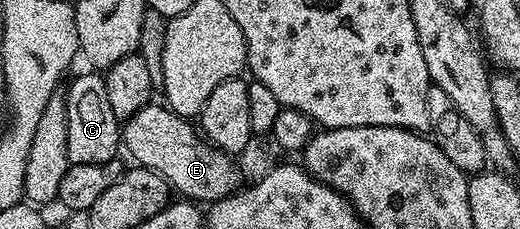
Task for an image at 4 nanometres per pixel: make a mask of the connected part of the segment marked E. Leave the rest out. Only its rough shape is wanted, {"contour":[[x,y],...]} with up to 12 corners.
{"contour":[[162,102],[120,128],[135,165],[191,202],[243,187],[235,157]]}

